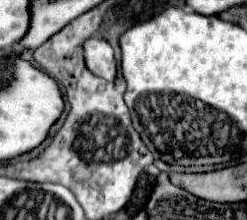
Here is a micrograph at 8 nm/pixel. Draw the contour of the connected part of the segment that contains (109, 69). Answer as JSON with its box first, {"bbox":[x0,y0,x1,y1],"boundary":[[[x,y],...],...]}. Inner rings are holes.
{"bbox":[84,36,118,82],"boundary":[[[94,36],[88,42],[84,42],[84,58],[86,58],[86,66],[96,76],[100,76],[104,80],[110,80],[110,82],[116,80],[118,66],[116,66],[114,50],[104,38]]]}

